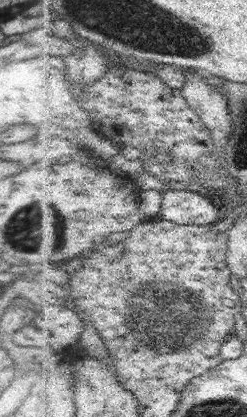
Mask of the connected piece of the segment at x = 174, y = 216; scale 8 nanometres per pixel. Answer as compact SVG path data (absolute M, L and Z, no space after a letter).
M165 190L161 214L168 220L186 225L214 225L220 218L216 204L190 190Z

